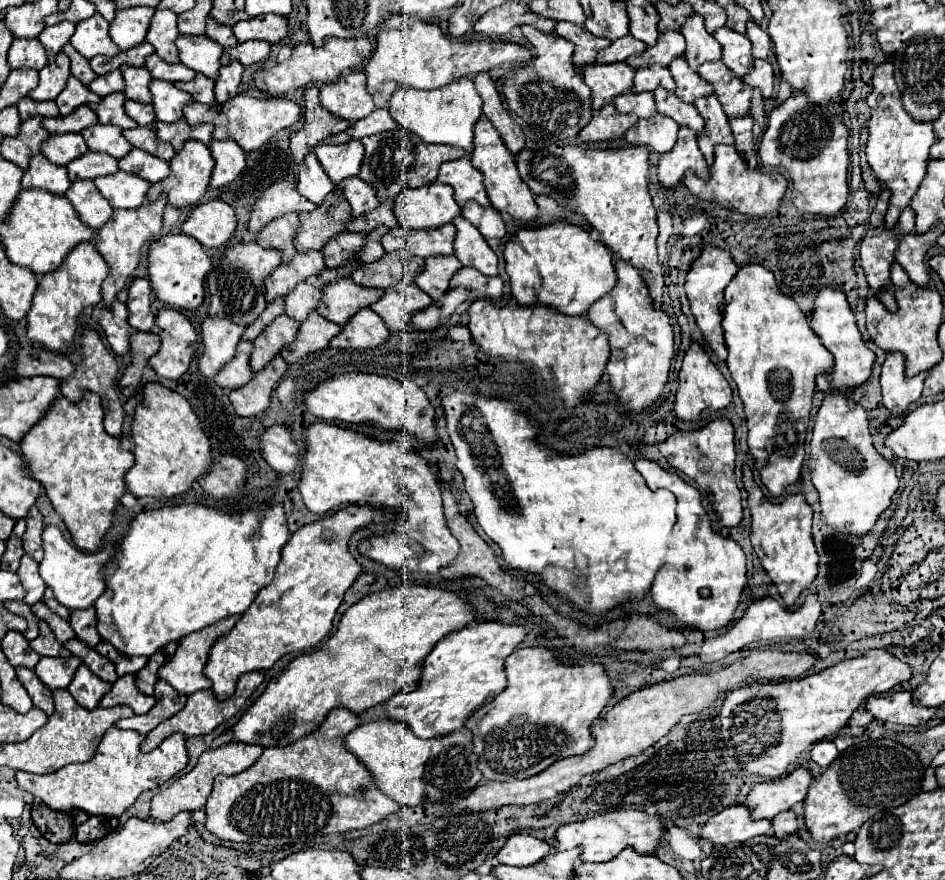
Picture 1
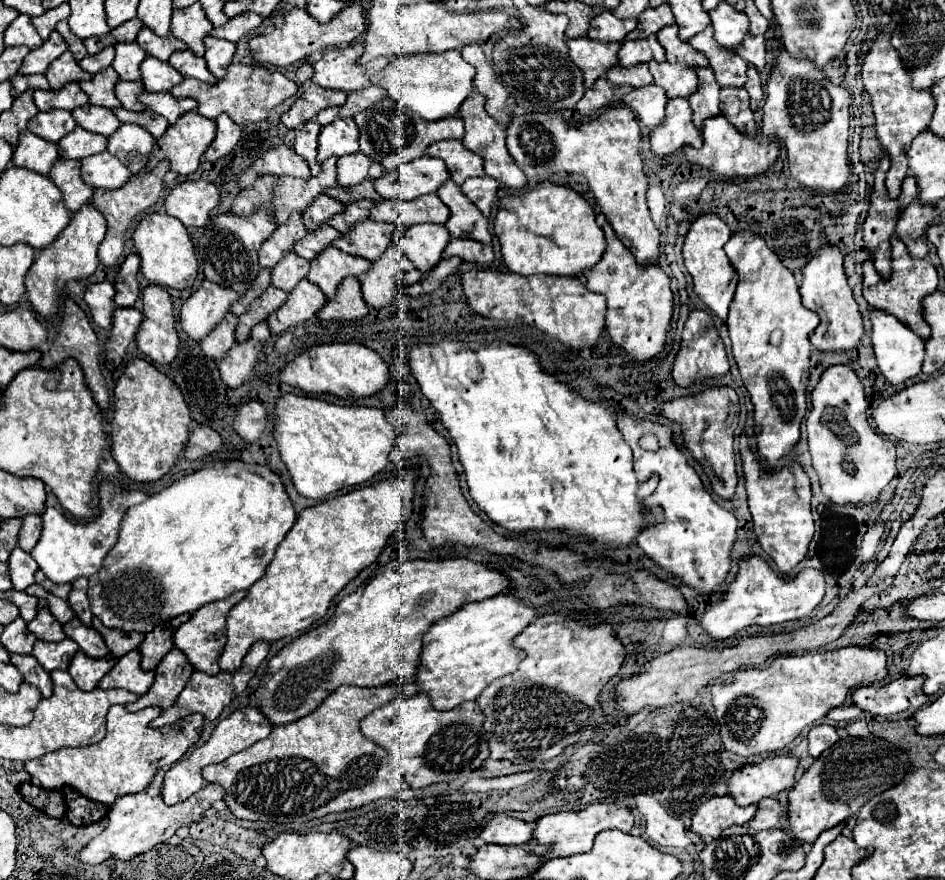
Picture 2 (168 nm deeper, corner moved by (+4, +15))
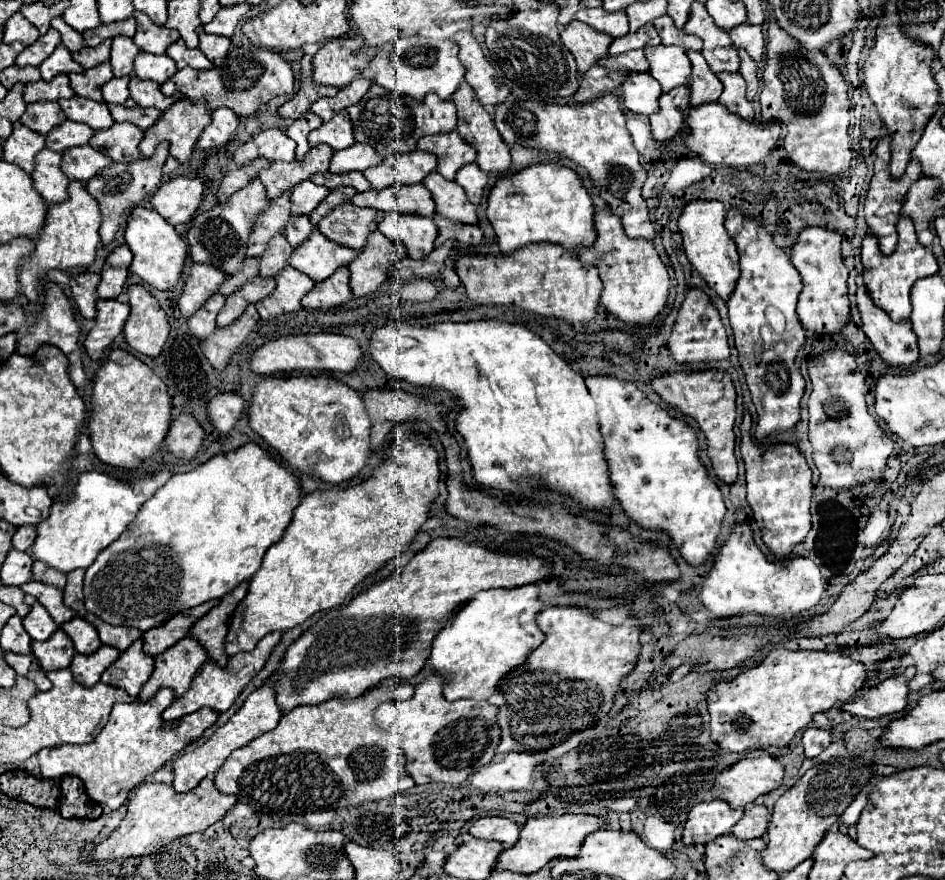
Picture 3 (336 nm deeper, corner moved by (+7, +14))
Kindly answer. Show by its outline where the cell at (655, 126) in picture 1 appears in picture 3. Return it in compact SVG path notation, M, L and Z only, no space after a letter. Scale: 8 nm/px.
M628 73L626 81L622 83L622 101L624 107L642 113L652 115L658 111L658 95L662 95L662 87L650 73Z

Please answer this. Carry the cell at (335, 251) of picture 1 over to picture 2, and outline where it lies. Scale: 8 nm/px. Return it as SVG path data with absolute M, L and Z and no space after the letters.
M319 196L317 204L313 204L313 208L309 208L309 212L303 212L303 220L305 226L309 228L309 232L315 232L317 228L321 228L323 224L327 224L329 218L333 218L335 214L341 214L345 210L345 206L329 196Z

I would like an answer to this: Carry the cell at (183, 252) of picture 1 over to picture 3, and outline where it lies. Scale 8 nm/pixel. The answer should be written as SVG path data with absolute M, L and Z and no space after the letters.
M136 207L132 209L128 217L128 225L124 231L126 245L134 253L130 271L136 273L146 285L154 289L172 289L176 281L180 279L180 271L186 259L186 243L180 239L180 235L174 231L170 223L166 223L154 209Z

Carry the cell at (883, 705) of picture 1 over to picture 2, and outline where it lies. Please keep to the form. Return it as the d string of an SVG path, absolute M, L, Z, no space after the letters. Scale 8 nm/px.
M901 676L885 686L861 686L853 692L853 702L861 710L867 710L875 716L897 714L903 710L915 712L927 702L921 684L923 684L921 676L917 678Z

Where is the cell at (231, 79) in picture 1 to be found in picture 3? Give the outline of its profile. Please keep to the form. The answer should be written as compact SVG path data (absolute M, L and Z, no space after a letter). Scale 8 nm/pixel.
M202 25L198 27L198 35L200 35L200 49L202 53L212 61L214 67L222 65L222 59L230 47L230 39L222 37L222 35L208 35L204 33Z

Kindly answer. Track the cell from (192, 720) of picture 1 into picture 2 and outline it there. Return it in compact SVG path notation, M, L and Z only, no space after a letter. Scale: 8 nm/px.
M193 672L177 702L161 712L161 716L151 722L151 728L173 724L195 712L203 714L205 720L215 720L221 710L235 698L235 694L229 692L229 680L225 680L225 676L229 674L219 672L211 676L203 672Z

